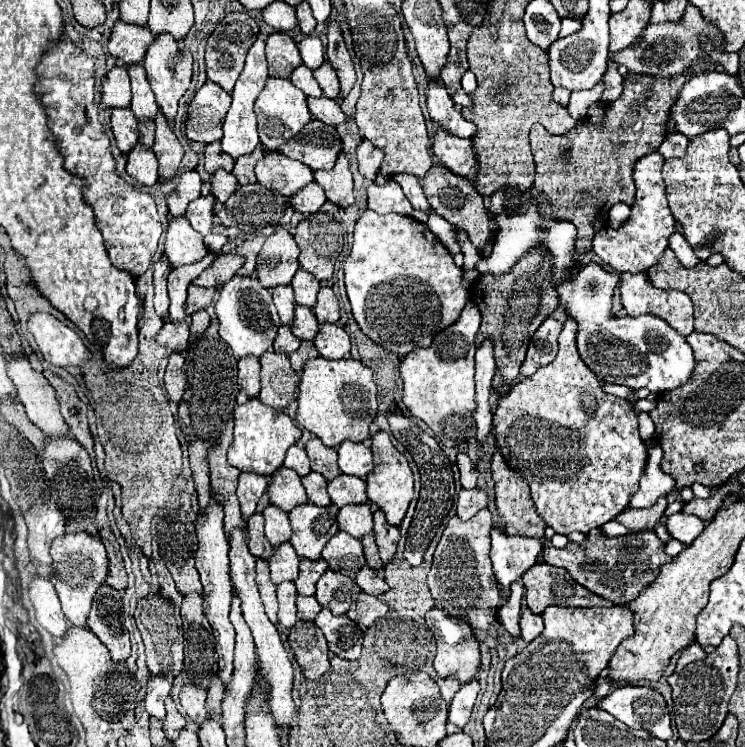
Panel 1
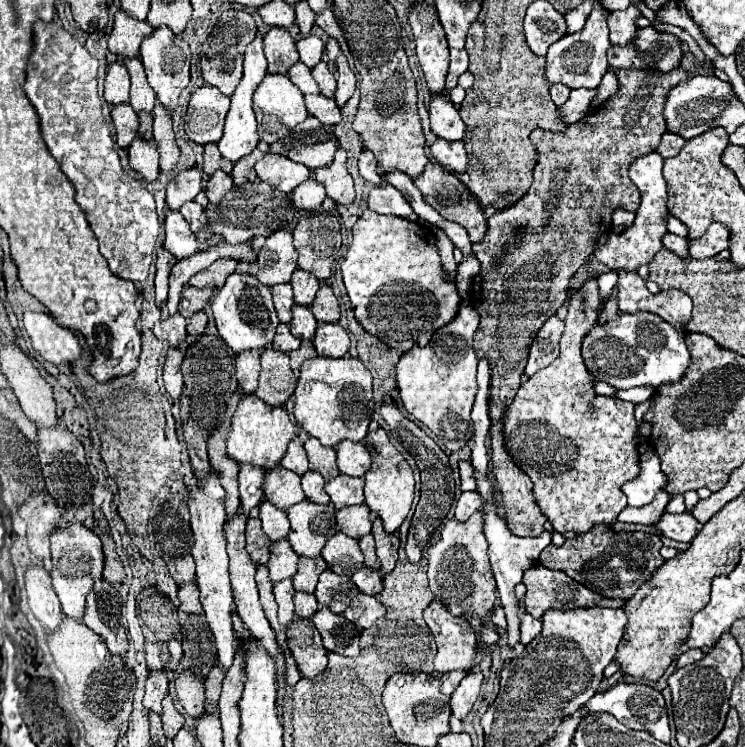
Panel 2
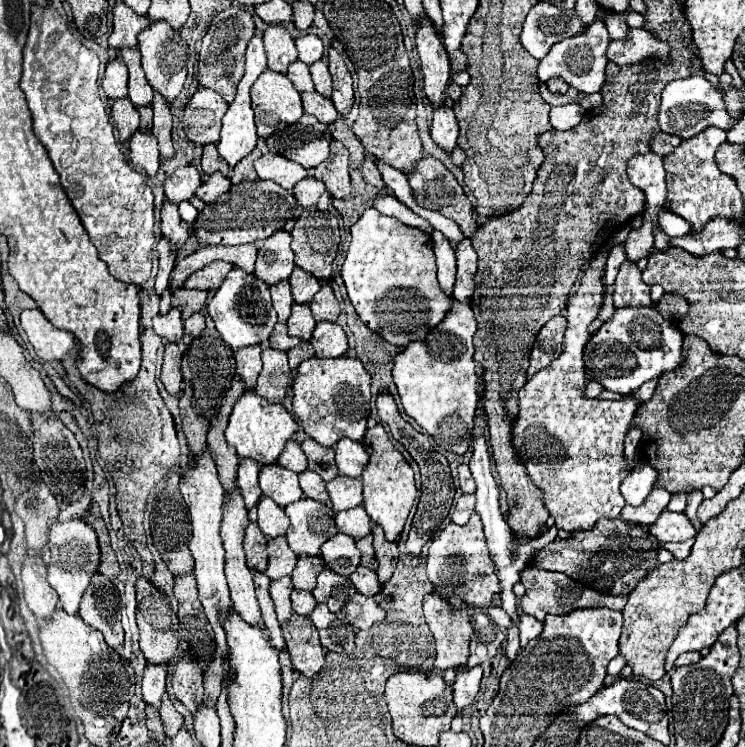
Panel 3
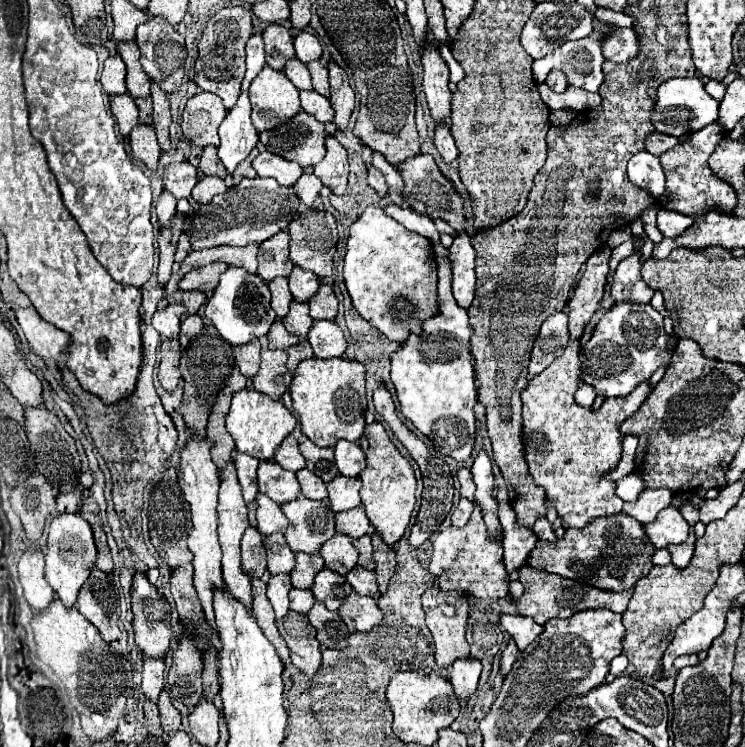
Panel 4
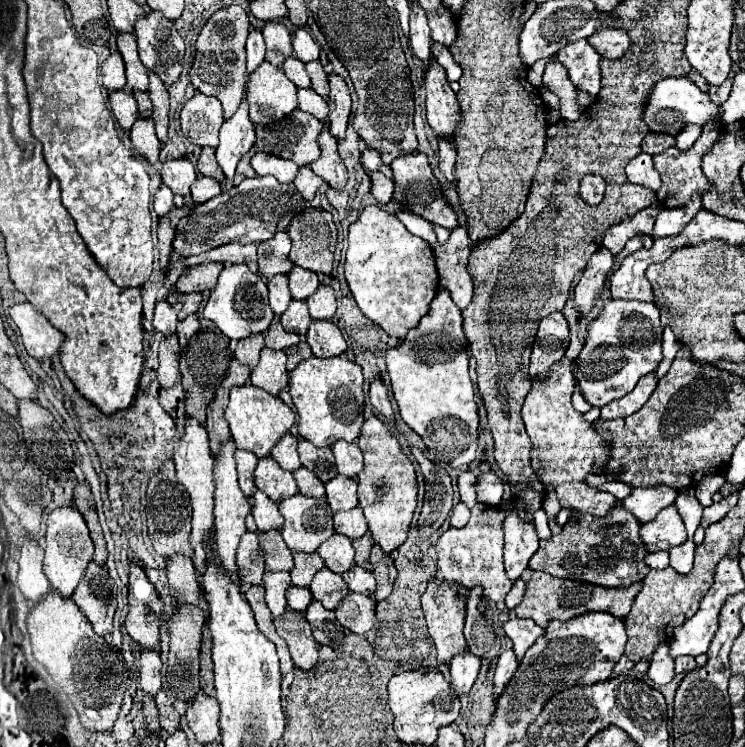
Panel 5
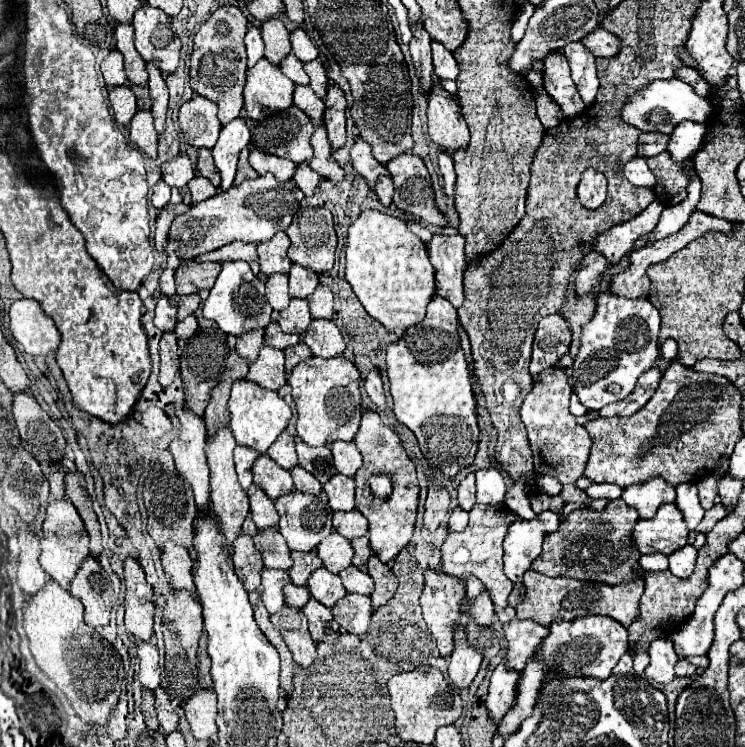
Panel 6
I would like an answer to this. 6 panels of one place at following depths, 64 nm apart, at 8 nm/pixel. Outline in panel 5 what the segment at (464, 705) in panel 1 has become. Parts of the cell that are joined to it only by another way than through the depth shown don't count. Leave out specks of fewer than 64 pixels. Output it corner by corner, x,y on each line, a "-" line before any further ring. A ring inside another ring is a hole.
466,652
460,656
454,656
452,664
450,664
450,676
452,676
452,688
460,694
460,692
470,692
470,688
474,686
476,678
480,672
480,658

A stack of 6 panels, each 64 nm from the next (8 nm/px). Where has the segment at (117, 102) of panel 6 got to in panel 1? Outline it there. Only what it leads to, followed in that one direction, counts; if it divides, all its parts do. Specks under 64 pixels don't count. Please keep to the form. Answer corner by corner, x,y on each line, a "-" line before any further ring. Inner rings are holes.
130,108
112,110
112,132
122,154
128,154
138,144
138,120

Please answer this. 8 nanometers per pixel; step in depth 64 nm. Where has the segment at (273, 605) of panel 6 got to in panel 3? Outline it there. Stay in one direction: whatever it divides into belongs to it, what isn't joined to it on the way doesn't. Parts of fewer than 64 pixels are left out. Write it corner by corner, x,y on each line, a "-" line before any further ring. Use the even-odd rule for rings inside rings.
290,576
286,578
280,578
280,580
274,580
270,584
270,596
274,600
274,606
276,606
276,614
278,614
278,622
284,624
290,620
290,616
294,614
292,610
292,604
290,604
290,594
292,594
294,586
292,586
292,580

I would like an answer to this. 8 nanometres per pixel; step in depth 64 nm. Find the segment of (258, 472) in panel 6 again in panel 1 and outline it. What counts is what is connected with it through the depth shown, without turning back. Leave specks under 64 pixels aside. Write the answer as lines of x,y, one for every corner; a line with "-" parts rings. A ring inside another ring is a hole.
284,466
272,474
268,484
268,496
270,496
270,502
282,508
284,512
290,512
292,508
308,502
300,476
294,470

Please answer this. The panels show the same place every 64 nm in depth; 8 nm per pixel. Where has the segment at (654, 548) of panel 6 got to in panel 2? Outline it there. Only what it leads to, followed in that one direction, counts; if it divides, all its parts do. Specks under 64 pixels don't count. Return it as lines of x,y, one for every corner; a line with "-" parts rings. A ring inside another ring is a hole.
666,512
660,518
660,522
656,524
656,528
664,536
668,536
668,538
672,538
676,542
690,542
698,534
700,522
688,512
682,512
682,514
668,514

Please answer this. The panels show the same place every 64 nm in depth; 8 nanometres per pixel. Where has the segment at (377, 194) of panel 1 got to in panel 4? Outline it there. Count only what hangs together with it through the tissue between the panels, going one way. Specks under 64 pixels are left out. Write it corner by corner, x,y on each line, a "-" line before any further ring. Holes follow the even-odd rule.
388,204
388,206
384,206
384,214
392,216
392,218
398,220
404,228
408,228
408,230
412,230
412,232
418,232
418,234
426,236
426,238
432,240
432,242
436,242
436,238
440,236
438,230
434,228
434,222
432,222
428,216
418,214
418,212
412,210
412,208
402,208
402,206
396,206
396,204

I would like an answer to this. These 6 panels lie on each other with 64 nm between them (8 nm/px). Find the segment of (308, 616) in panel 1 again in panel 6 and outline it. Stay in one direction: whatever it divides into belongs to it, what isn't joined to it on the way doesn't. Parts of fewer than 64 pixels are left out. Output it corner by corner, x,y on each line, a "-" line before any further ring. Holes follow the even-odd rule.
286,584
284,588
284,598
288,606
296,606
296,608
304,608
304,604
310,600
310,590
306,586
296,586
296,584

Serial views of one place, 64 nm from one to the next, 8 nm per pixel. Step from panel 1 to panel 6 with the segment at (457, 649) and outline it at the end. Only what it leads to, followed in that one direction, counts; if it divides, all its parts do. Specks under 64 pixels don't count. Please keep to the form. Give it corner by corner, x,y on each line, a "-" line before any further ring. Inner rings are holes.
426,570
426,586
420,596
422,614
442,658
454,650
454,626
462,616
462,600
466,598
466,584
460,578
446,576
444,572

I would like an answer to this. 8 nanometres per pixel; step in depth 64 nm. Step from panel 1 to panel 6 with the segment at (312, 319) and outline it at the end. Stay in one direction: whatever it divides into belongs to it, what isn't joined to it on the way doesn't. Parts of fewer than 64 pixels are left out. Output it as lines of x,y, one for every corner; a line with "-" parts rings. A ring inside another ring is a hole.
292,298
290,306
280,312
280,326
286,334
304,334
312,316
308,312
308,302
300,298

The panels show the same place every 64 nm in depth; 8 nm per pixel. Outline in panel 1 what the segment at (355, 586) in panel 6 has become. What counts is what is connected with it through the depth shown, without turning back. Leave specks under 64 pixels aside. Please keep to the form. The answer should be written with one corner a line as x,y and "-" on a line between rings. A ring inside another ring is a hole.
364,566
358,574
356,574
356,584
366,592
366,594
374,594
374,596
382,596
388,590
386,580
372,568

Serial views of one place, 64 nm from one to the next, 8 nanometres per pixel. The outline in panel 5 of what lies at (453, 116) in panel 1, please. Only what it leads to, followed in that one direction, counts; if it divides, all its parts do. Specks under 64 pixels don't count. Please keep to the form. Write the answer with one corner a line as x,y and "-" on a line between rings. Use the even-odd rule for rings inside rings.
438,140
438,158
440,158
440,168
448,180
454,180
454,160
456,160
456,150
452,140

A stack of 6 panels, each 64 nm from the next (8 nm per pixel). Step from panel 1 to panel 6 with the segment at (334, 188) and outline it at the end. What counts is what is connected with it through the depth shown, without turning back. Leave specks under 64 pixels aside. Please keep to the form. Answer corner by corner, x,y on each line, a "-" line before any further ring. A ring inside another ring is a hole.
314,120
314,126
316,126
316,132
312,134
314,156
310,160
310,168
314,168
322,178
326,178
334,184
340,184
344,180
344,168
332,156
332,144
328,140
324,124

